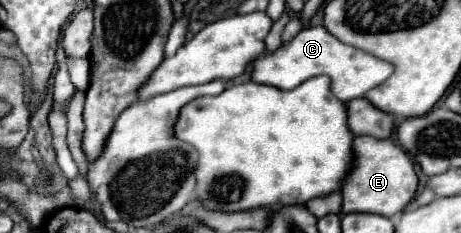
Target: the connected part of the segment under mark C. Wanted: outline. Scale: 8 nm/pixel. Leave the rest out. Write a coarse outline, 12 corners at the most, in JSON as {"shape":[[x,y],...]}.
{"shape":[[305,27],[253,63],[283,91],[331,77],[345,103],[387,81],[391,63]]}

